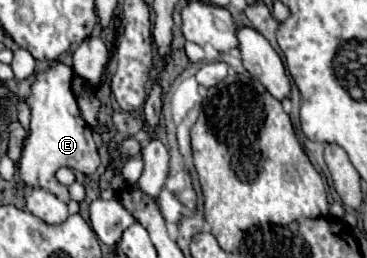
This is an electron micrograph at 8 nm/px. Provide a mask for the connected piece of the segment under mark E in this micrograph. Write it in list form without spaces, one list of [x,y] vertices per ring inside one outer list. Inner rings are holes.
[[[56,62],[46,72],[36,74],[32,90],[30,90],[30,130],[22,144],[22,158],[18,162],[18,176],[24,186],[44,188],[56,194],[62,202],[70,202],[68,188],[56,180],[56,170],[62,166],[70,166],[84,174],[96,172],[100,166],[100,156],[96,152],[96,144],[92,138],[92,128],[80,116],[76,98],[72,94],[72,70]]]

